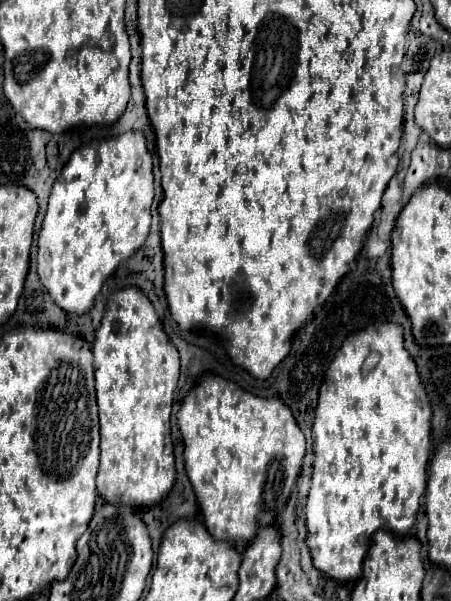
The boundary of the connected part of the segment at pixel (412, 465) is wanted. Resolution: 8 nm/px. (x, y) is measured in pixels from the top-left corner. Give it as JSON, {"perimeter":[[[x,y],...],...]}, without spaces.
{"perimeter":[[[378,323],[348,335],[326,371],[312,427],[314,475],[306,503],[306,543],[316,569],[336,581],[354,581],[360,577],[362,559],[374,531],[390,529],[406,535],[412,529],[420,497],[426,491],[426,465],[432,449],[430,419],[432,409],[416,363],[404,347],[402,327],[396,323]]]}

